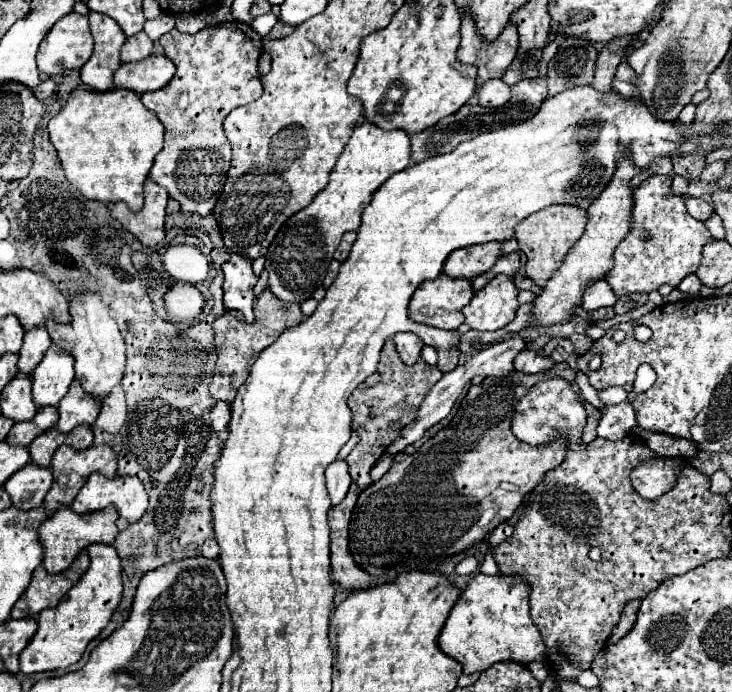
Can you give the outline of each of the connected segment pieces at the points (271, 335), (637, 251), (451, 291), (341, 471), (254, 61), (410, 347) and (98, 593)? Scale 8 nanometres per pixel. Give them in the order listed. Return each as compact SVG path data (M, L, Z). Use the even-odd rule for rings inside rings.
M264 290L256 300L254 300L254 324L246 324L240 312L226 312L224 316L220 316L214 322L214 332L216 332L216 350L218 350L218 360L216 360L216 372L212 376L210 382L210 394L216 402L226 402L232 404L232 398L236 396L236 390L244 384L244 380L248 378L248 372L252 368L252 362L258 358L258 354L268 348L278 336L280 332L300 324L304 320L300 306L282 302L278 298L272 298L272 294L268 290Z
M652 176L652 178L644 180L634 190L632 230L628 232L628 236L616 248L616 252L614 252L614 268L606 276L606 282L612 286L616 296L624 296L624 294L630 294L630 292L652 292L652 290L658 290L658 286L662 286L662 284L670 284L670 286L676 288L688 274L698 270L700 260L702 260L702 248L708 242L714 240L714 236L710 234L706 224L696 220L696 218L692 218L686 212L684 200L680 196L672 196L670 194L670 184L672 184L672 180L668 176ZM644 232L650 234L648 240L642 238Z
M440 274L436 280L422 282L408 306L408 316L414 322L428 324L440 330L456 330L464 322L462 308L472 300L470 280L456 280Z
M336 460L326 468L326 486L328 486L332 504L338 504L344 500L350 482L352 482L352 478L348 474L348 466L344 460Z
M232 20L232 22L218 24L218 26L208 26L208 28L200 30L200 32L196 32L196 34L182 34L182 32L178 32L178 30L172 30L172 32L168 32L168 34L164 34L164 36L160 38L160 44L162 44L162 48L164 48L164 54L170 56L170 60L176 64L176 74L174 74L172 82L168 82L168 86L164 86L164 88L160 88L160 90L156 90L156 92L152 92L152 94L142 94L144 106L146 106L148 110L152 110L152 112L158 116L158 120L164 124L164 128L166 128L164 148L162 148L162 150L156 154L156 158L154 158L154 166L152 166L152 170L150 170L150 178L152 178L156 184L164 186L164 188L168 190L170 198L174 198L174 200L180 202L180 206L182 206L184 212L194 212L194 214L200 214L200 216L208 216L208 214L212 212L212 208L216 206L216 200L218 200L218 196L220 196L220 192L222 192L222 188L224 188L224 184L226 184L226 174L228 174L230 158L232 158L232 148L230 148L230 142L228 142L228 138L226 138L226 134L224 134L222 122L224 122L224 118L226 118L234 108L258 100L258 98L262 96L262 90L264 90L264 88L262 88L262 82L260 82L260 74L258 74L258 58L260 58L260 54L262 54L262 36L260 36L258 32L254 32L250 24Z
M400 332L394 336L394 342L396 342L396 350L404 364L416 364L422 358L424 342L416 334Z
M90 544L88 554L90 568L84 578L70 588L66 598L56 608L46 608L38 614L38 632L20 654L20 672L34 674L68 668L82 658L88 642L94 640L110 622L122 598L122 564L114 546L108 544Z

